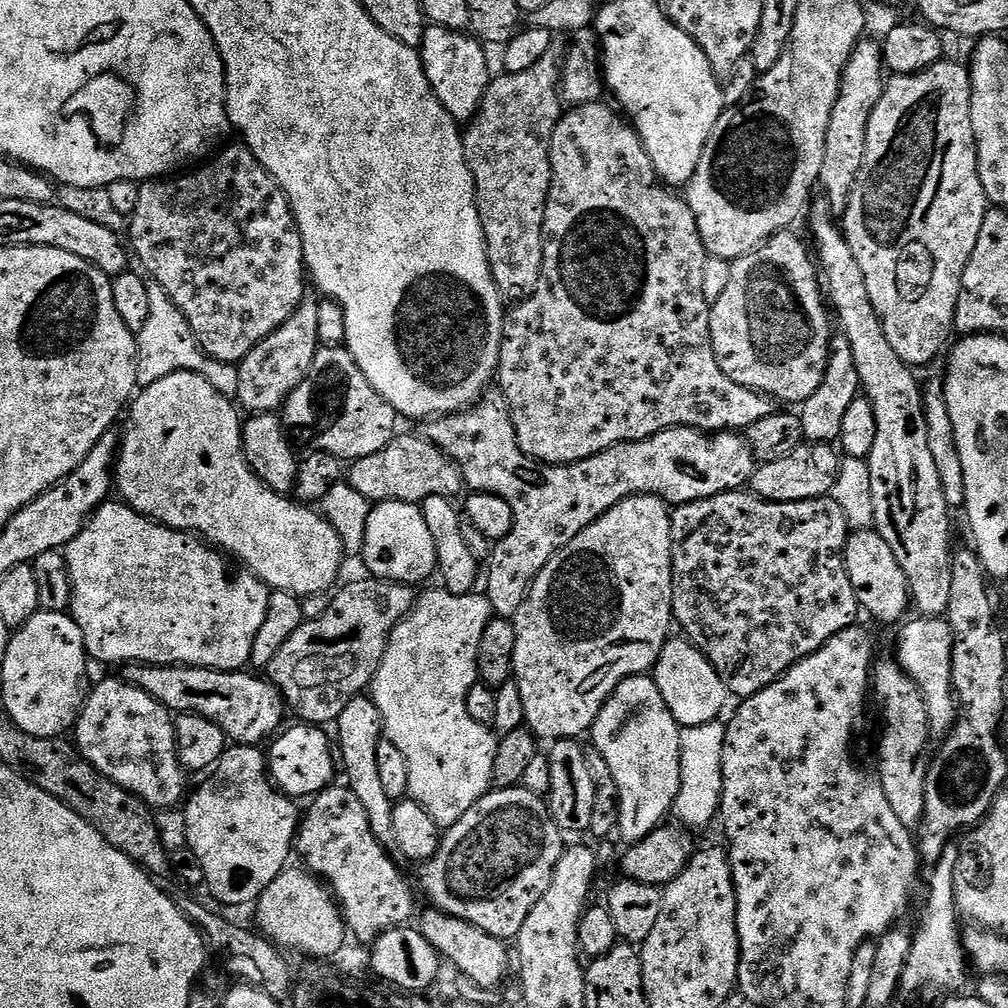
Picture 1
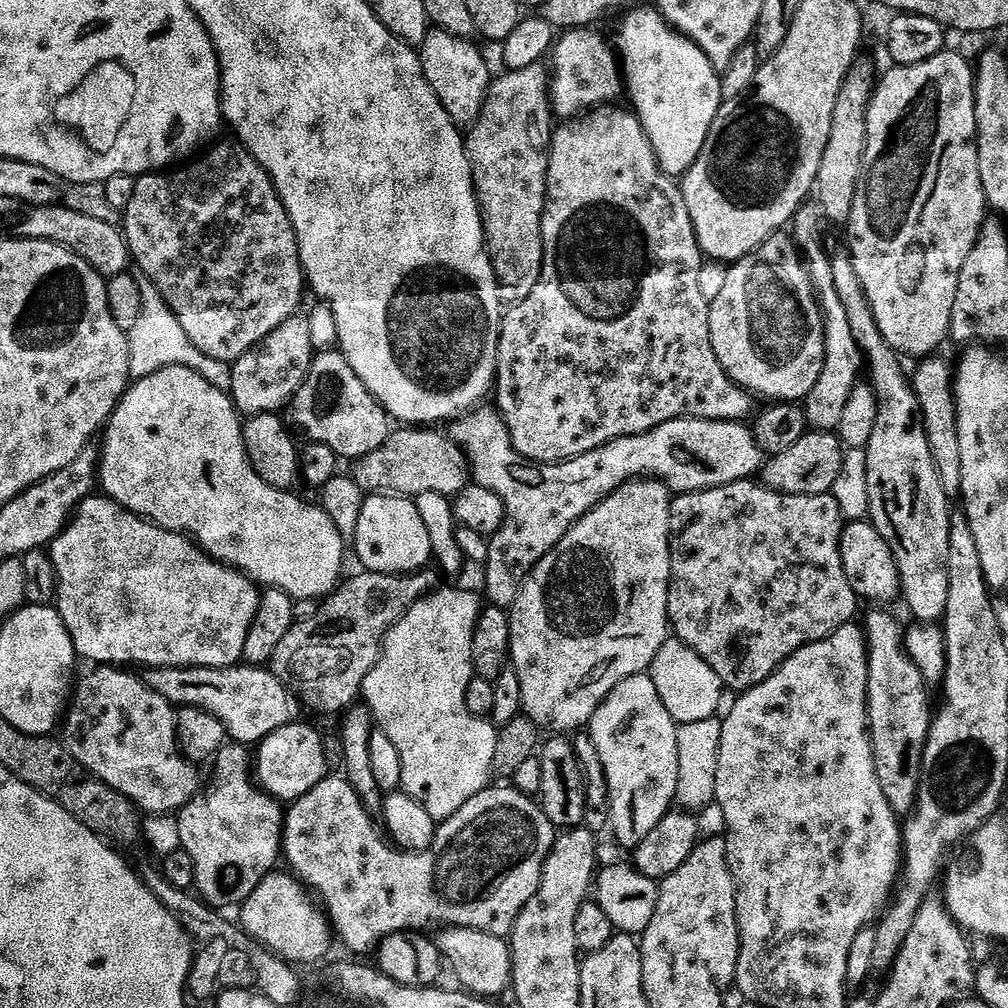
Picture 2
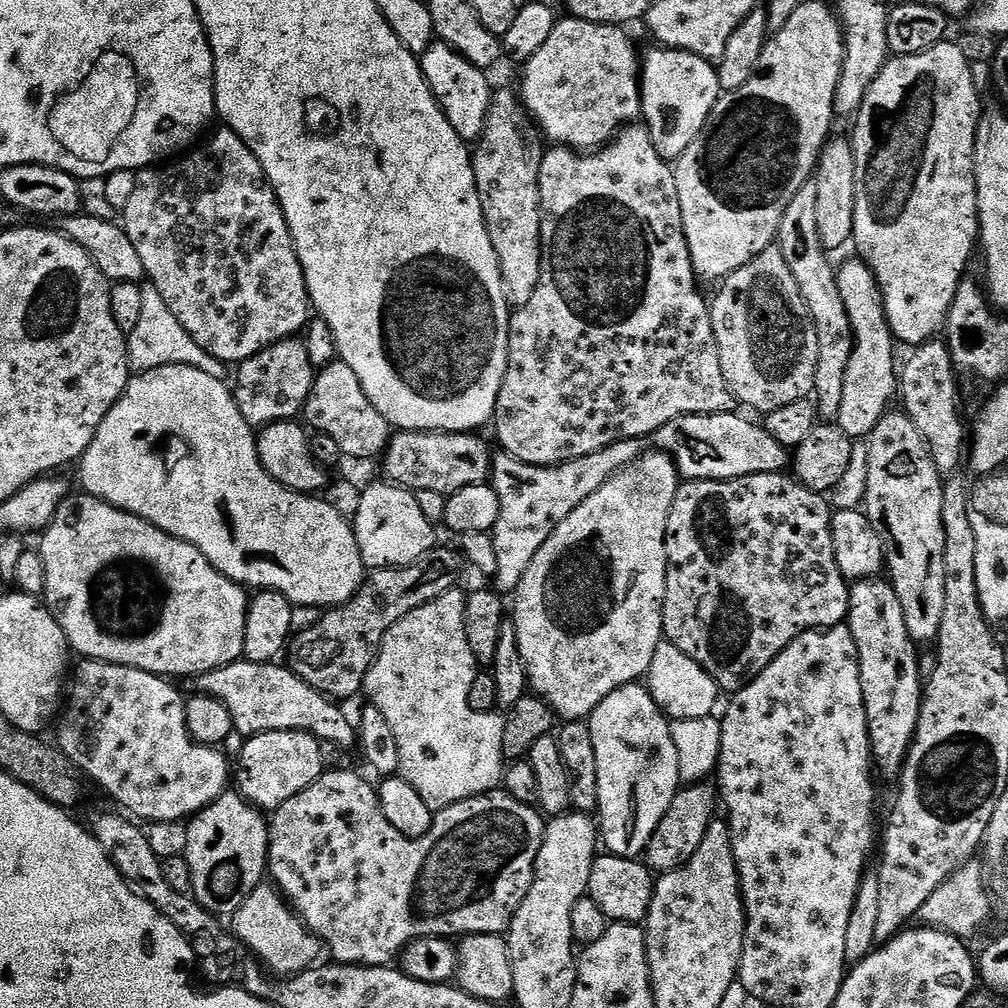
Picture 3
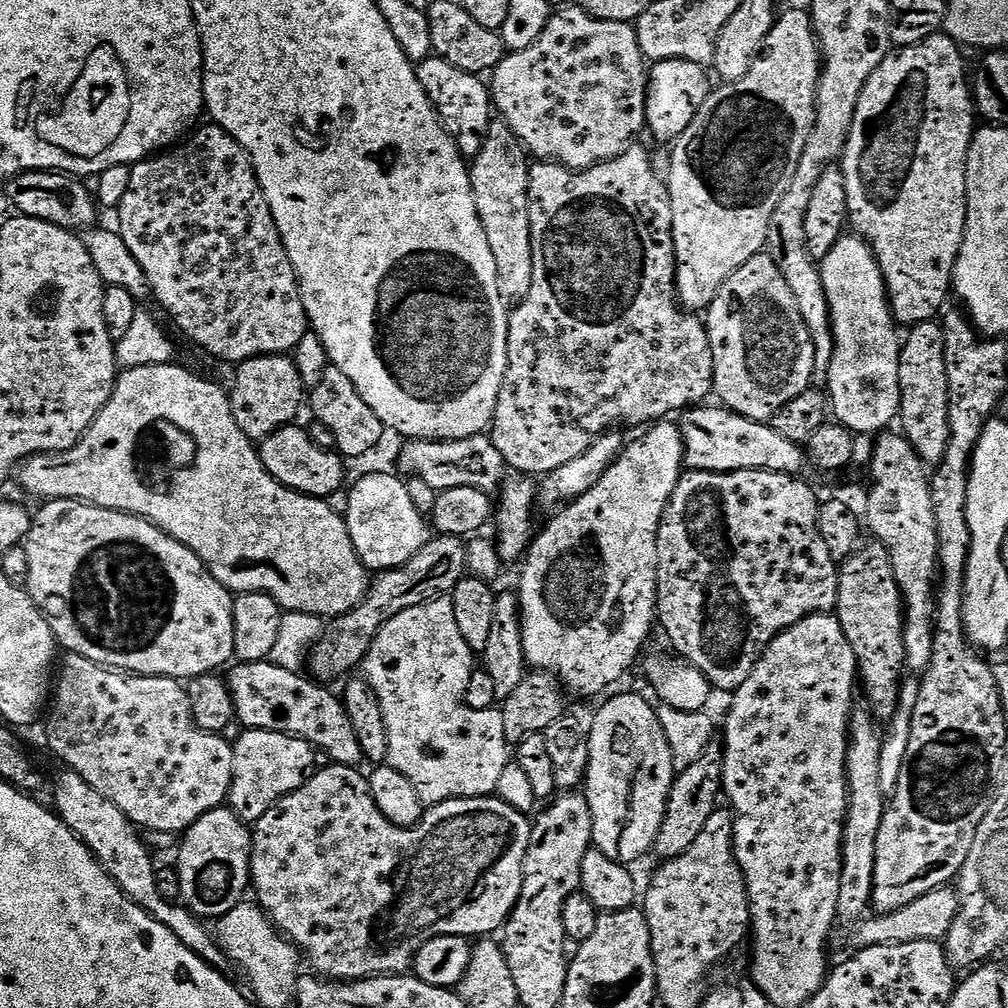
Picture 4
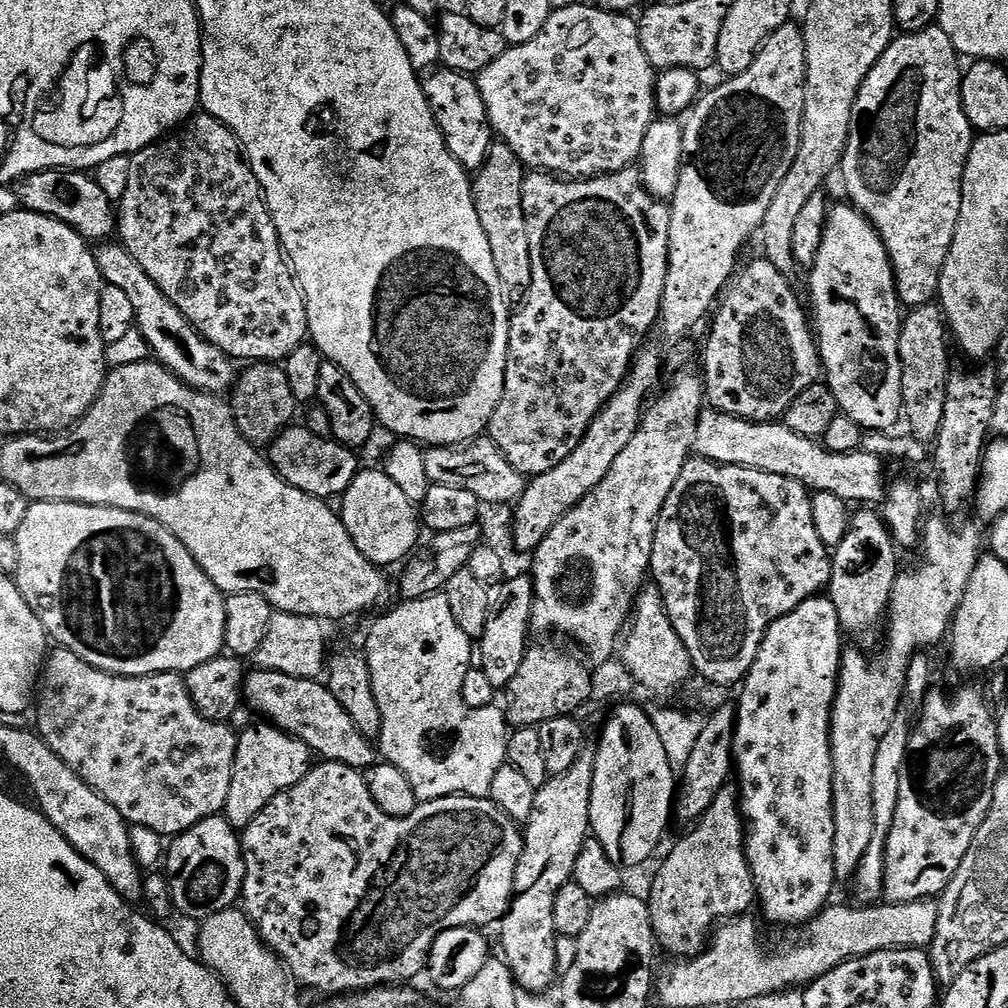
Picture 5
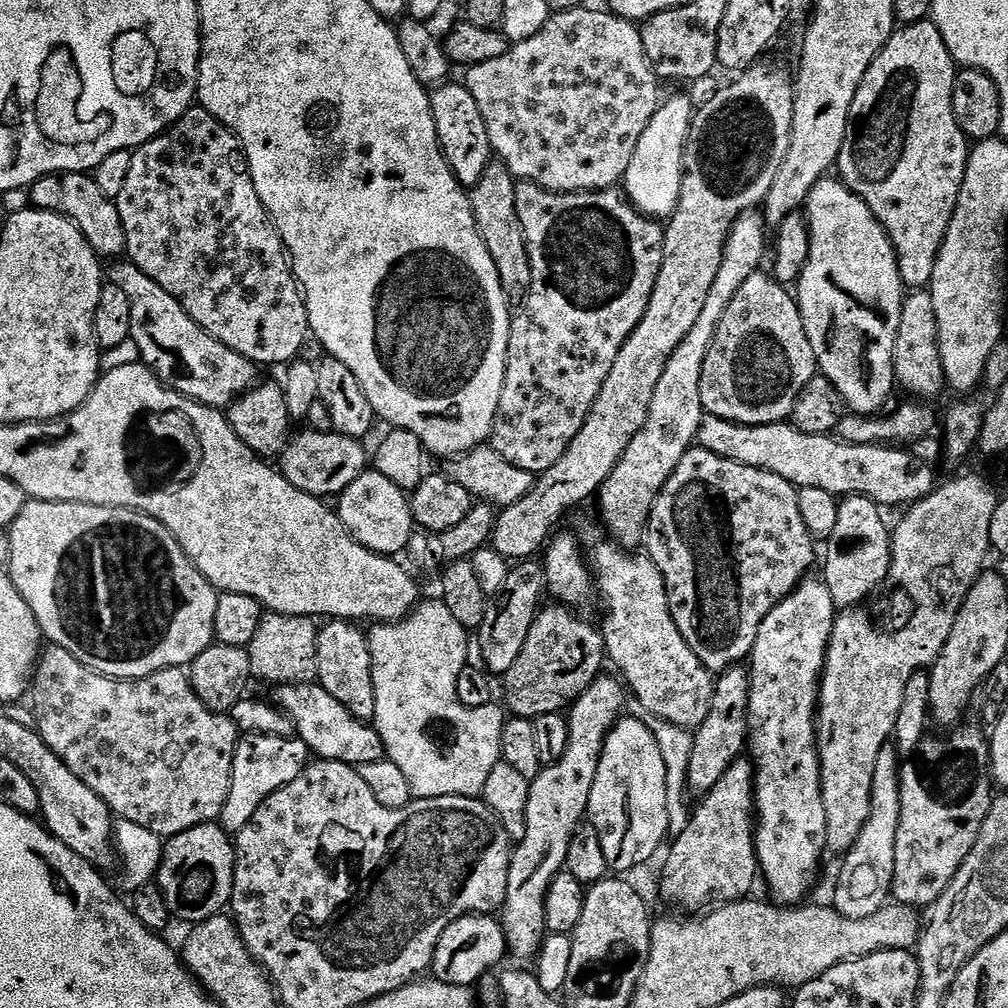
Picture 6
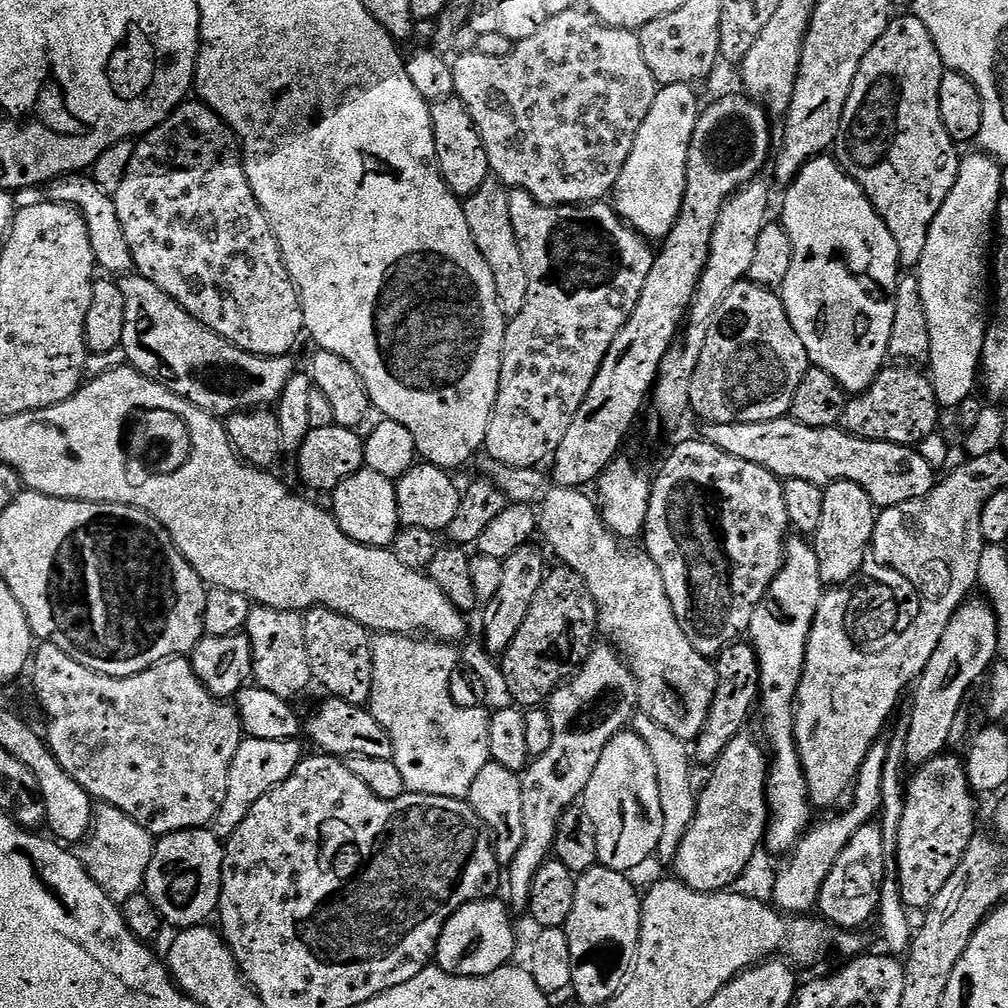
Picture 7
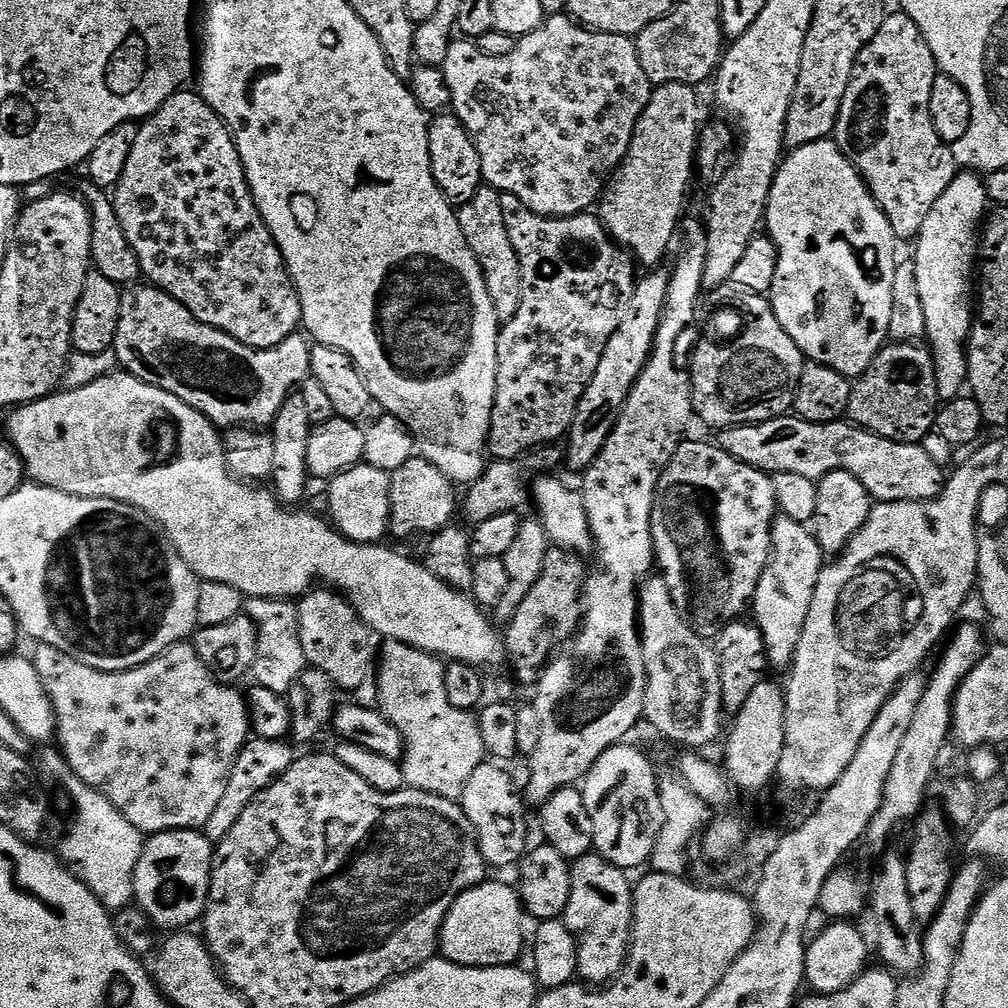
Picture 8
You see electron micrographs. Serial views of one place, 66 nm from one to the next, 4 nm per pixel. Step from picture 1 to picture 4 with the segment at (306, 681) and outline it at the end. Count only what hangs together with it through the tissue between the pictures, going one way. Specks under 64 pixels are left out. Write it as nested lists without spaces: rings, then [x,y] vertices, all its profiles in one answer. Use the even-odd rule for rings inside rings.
[[[436,534],[404,565],[388,571],[377,571],[360,605],[351,612],[335,617],[323,629],[320,639],[312,645],[306,660],[307,667],[312,667],[311,675],[317,681],[329,682],[335,676],[347,677],[352,674],[347,672],[355,668],[357,671],[363,665],[378,630],[390,622],[390,618],[402,614],[402,610],[410,610],[410,606],[418,606],[455,590],[458,582],[466,575],[467,549],[467,543],[459,536]]]

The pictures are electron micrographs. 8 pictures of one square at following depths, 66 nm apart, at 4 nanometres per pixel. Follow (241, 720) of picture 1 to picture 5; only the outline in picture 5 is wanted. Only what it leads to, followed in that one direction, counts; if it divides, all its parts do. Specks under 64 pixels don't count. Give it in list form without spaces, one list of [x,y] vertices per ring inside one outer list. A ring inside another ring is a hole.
[[[268,669],[253,671],[247,673],[244,681],[244,700],[257,717],[263,718],[274,728],[297,736],[325,761],[345,764],[357,770],[367,770],[377,763],[378,752],[373,741],[367,740],[358,726],[350,722],[350,714],[342,710],[338,698],[334,698],[334,694],[330,694],[328,687],[319,679],[290,677]]]

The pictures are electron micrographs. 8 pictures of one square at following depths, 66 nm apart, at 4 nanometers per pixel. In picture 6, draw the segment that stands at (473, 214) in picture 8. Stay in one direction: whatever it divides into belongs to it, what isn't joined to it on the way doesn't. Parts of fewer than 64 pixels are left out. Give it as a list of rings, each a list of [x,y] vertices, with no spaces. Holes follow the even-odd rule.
[[[493,162],[482,174],[482,178],[470,189],[472,213],[478,230],[498,266],[498,278],[509,301],[520,302],[527,296],[532,285],[532,267],[526,250],[526,238],[522,234],[522,222],[518,222],[518,210],[514,202],[518,181],[505,164]]]

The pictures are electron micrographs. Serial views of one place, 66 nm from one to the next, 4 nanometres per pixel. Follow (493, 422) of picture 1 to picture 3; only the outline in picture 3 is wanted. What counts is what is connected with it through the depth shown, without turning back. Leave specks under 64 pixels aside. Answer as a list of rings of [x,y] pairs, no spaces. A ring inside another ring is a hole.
[[[729,410],[674,418],[655,432],[655,447],[671,456],[676,471],[685,481],[733,480],[750,474],[784,472],[790,464],[789,449],[774,442],[759,423],[751,424],[746,417],[734,413]],[[615,440],[608,448],[589,456],[572,460],[568,464],[557,464],[554,468],[543,468],[522,462],[500,450],[492,456],[490,485],[501,502],[495,531],[492,532],[494,554],[498,557],[498,570],[494,577],[495,591],[501,594],[515,593],[522,582],[522,574],[534,562],[534,554],[550,534],[569,516],[594,490],[598,490],[616,472],[632,464],[642,455],[640,440]]]

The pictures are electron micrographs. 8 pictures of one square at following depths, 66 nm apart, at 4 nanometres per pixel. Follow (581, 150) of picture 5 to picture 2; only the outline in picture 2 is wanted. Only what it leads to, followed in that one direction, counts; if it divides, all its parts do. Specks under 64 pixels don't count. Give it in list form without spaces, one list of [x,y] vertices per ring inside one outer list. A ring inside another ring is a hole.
[[[574,28],[565,31],[552,45],[550,53],[550,108],[557,117],[561,116],[561,121],[568,122],[579,112],[599,109],[609,102],[616,102],[622,96],[622,64],[618,59],[618,52],[615,47],[608,45],[608,40],[604,36],[599,36],[592,28]]]

